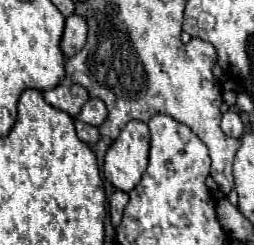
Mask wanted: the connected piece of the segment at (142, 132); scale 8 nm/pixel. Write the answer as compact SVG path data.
M128 122L104 158L104 176L122 192L130 192L148 166L150 130L146 122Z

